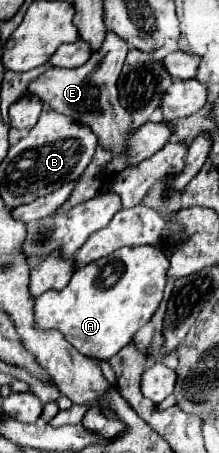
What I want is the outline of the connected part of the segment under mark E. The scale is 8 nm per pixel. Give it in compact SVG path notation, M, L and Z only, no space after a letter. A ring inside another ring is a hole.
M114 32L106 36L106 44L102 44L102 52L92 56L80 68L48 68L38 80L28 84L28 94L36 96L44 106L74 118L76 122L88 126L100 140L104 148L110 148L114 156L124 152L124 146L130 140L130 114L118 102L118 76L128 52L128 44L120 40Z

